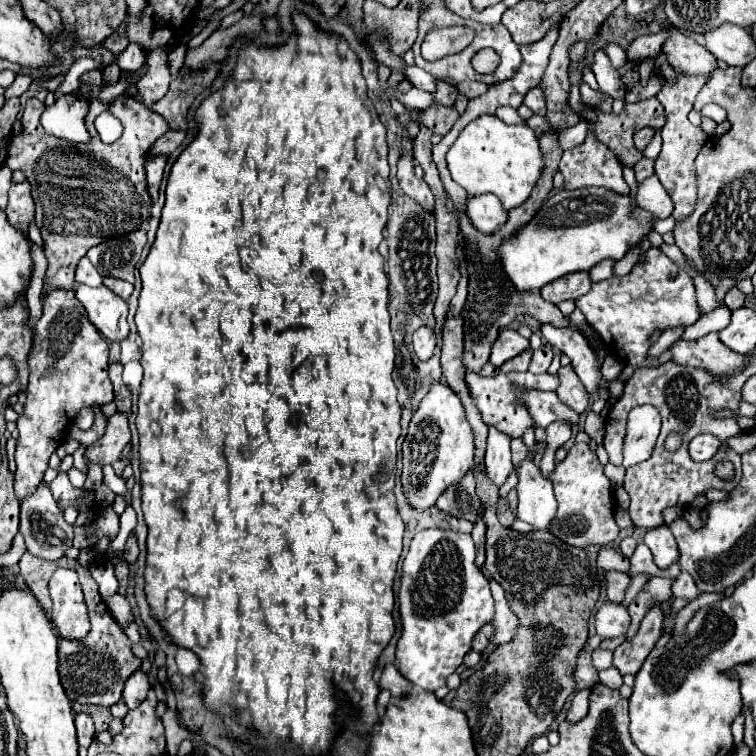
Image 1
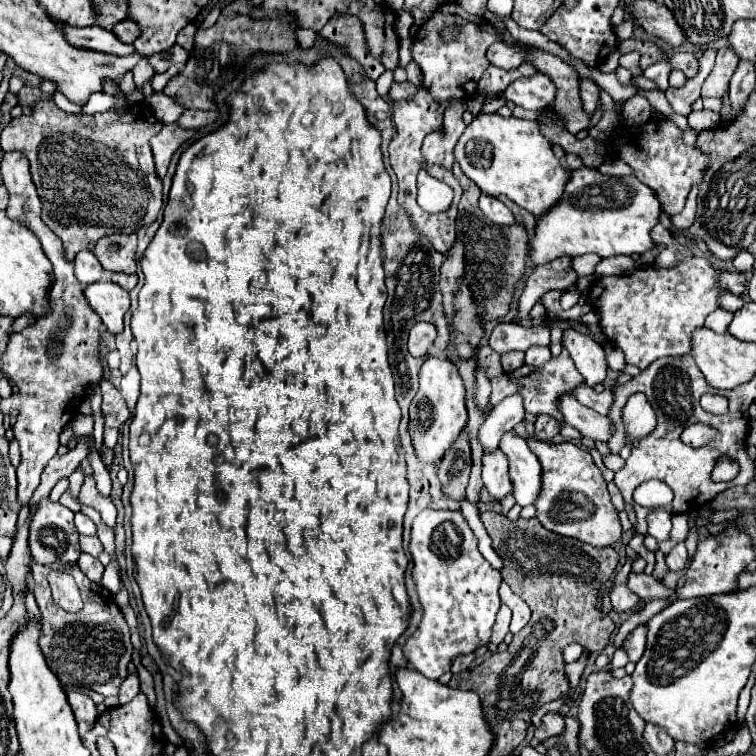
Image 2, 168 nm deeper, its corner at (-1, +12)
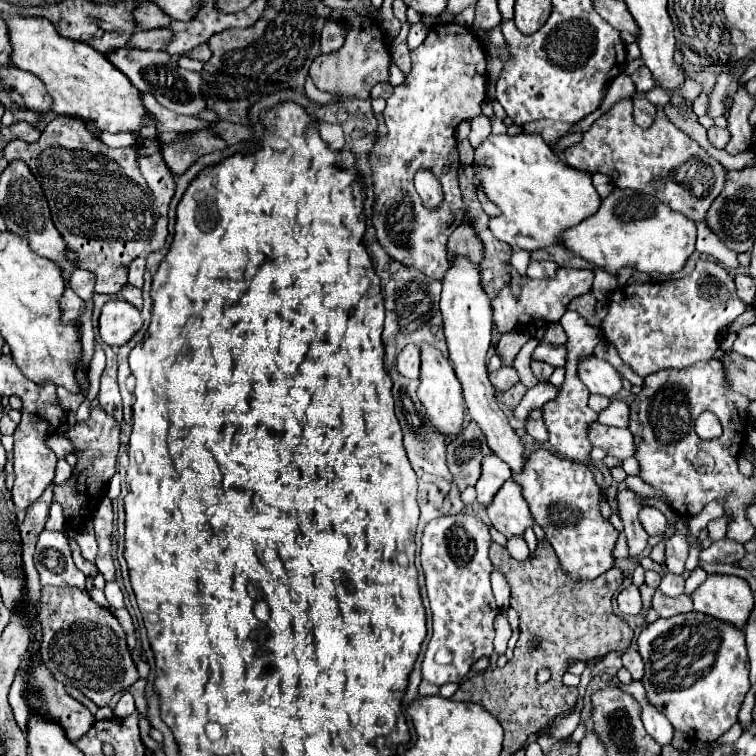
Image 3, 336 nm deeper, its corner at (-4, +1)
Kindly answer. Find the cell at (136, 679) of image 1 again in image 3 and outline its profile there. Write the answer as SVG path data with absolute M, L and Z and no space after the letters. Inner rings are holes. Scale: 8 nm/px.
M122 693L122 697L120 697L120 701L118 701L118 705L116 705L116 709L114 709L114 713L116 713L116 717L128 717L128 715L132 715L136 711L136 707L134 707L134 697L130 695L130 693Z

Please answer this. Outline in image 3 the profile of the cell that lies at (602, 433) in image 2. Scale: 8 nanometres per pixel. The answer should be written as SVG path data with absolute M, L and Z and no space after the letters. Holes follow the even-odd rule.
M590 423L588 425L588 439L590 439L592 447L604 449L606 455L616 457L620 461L634 455L634 441L632 441L632 433L628 429Z

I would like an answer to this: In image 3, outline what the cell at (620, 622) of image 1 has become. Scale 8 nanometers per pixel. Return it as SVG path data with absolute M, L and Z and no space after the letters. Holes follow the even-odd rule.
M632 583L628 587L624 587L618 597L616 597L616 603L618 603L618 611L622 615L638 615L642 611L642 599L640 599L640 593L638 593L638 587Z

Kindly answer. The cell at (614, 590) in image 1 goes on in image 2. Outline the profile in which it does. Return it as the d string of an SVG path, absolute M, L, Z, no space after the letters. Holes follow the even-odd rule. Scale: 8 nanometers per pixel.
M631 572L627 584L645 602L649 602L649 600L663 600L663 598L669 598L669 600L677 598L677 590L667 588L661 580L657 580L651 574L633 574Z

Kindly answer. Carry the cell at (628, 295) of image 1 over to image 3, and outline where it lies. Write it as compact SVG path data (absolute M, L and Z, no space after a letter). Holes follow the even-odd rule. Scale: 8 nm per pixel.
M700 259L698 267L688 277L666 283L650 281L638 285L638 293L618 289L610 295L602 335L616 347L620 359L640 377L666 367L684 369L698 361L710 361L726 327L746 311L746 305L736 297L736 287L730 281L734 279L730 279L720 263Z

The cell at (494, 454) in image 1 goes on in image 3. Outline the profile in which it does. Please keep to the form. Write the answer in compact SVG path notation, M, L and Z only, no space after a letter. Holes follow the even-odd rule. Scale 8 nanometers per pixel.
M508 479L500 487L500 491L486 507L486 513L492 525L506 537L522 535L526 527L534 525L528 503L524 501L524 495L522 495L522 487L514 479Z

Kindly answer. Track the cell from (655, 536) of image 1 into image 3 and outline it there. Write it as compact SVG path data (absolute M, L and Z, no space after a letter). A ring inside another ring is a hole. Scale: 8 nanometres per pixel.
M644 507L640 511L640 523L642 527L646 529L646 533L650 537L654 535L664 535L666 533L666 527L668 527L668 521L666 517L662 515L662 511L658 511L656 507Z

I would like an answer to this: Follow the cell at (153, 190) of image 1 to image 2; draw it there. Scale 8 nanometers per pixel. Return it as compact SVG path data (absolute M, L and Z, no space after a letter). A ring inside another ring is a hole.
M163 124L161 132L151 138L151 148L153 148L153 158L155 158L159 178L163 178L167 174L169 162L171 162L173 154L177 152L177 148L183 142L187 142L189 138L193 138L195 134L197 134L197 130L185 130L179 124Z

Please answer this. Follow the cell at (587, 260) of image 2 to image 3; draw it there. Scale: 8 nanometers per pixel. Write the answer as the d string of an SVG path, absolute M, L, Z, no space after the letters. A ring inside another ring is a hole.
M558 269L554 279L548 281L532 281L532 279L522 279L522 293L518 299L514 299L514 295L510 293L510 287L506 285L500 295L492 301L492 311L494 311L494 323L498 325L500 333L512 331L514 327L520 327L522 319L544 319L548 323L558 321L570 299L584 295L592 289L592 279L594 279L594 271L592 269Z

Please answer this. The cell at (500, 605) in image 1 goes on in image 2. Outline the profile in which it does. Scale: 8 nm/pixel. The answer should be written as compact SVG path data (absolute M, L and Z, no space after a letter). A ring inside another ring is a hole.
M503 582L501 584L501 600L511 608L511 612L513 612L513 620L511 620L511 634L517 634L527 622L529 622L529 618L531 618L531 610L529 610L529 606L517 596L517 594L513 594L511 592L511 588Z

